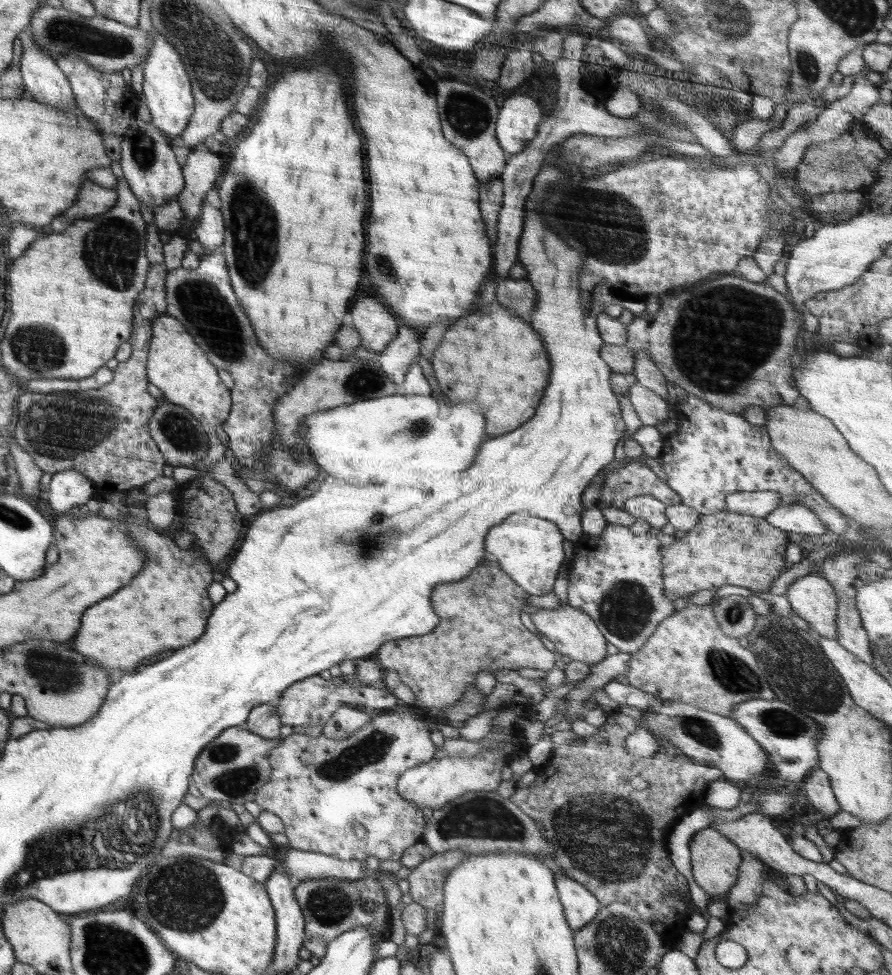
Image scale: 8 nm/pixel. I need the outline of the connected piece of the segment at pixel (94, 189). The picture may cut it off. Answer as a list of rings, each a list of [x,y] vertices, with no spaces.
[[[85,179],[76,202],[62,215],[53,219],[50,228],[55,233],[66,231],[66,228],[77,220],[108,212],[115,206],[118,198],[119,193],[115,189],[104,188],[103,185]]]

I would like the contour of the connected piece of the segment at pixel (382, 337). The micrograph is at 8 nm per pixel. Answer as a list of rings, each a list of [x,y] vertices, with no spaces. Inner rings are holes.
[[[362,298],[356,302],[348,323],[360,333],[361,345],[377,354],[386,350],[396,338],[401,325],[389,306],[376,298]]]

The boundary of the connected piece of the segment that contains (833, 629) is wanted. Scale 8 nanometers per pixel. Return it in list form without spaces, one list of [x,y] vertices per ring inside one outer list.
[[[817,570],[804,573],[794,584],[787,588],[786,598],[792,612],[806,620],[809,627],[824,638],[837,640],[837,599],[834,588]]]

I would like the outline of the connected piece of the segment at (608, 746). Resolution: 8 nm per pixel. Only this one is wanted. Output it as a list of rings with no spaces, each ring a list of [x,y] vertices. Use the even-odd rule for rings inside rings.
[[[610,713],[610,724],[606,722],[604,728],[598,728],[598,733],[592,737],[584,737],[580,740],[574,741],[570,745],[559,745],[553,749],[551,757],[546,763],[536,769],[536,778],[530,784],[526,786],[518,786],[515,793],[510,796],[510,800],[524,812],[530,818],[533,818],[537,824],[540,825],[540,829],[543,835],[547,838],[547,841],[554,846],[555,852],[552,854],[554,862],[558,865],[557,876],[560,877],[570,877],[576,882],[583,884],[594,896],[601,902],[601,906],[612,904],[613,902],[623,902],[629,904],[642,918],[646,926],[653,928],[660,939],[662,939],[669,948],[674,947],[680,942],[680,938],[684,936],[687,932],[687,920],[689,919],[689,914],[686,912],[687,901],[689,900],[690,892],[688,884],[686,882],[685,876],[678,872],[678,869],[672,864],[671,858],[669,857],[669,850],[667,849],[667,840],[669,839],[669,834],[674,826],[674,824],[686,816],[688,812],[696,809],[700,809],[702,806],[706,805],[705,798],[707,797],[707,790],[709,789],[709,784],[711,782],[720,780],[724,778],[724,773],[716,768],[714,765],[710,764],[700,764],[698,761],[694,761],[688,755],[685,755],[679,748],[676,748],[670,741],[666,739],[660,739],[656,737],[656,741],[659,744],[658,752],[653,754],[648,759],[642,759],[642,766],[634,766],[632,762],[634,759],[630,760],[624,752],[624,740],[628,737],[628,734],[632,735],[632,732],[636,732],[638,728],[636,720],[634,718],[628,718],[623,714],[616,714],[616,716],[611,716]],[[618,756],[622,756],[626,762],[620,762]],[[635,776],[641,776],[644,780],[648,780],[647,789],[635,789],[631,785],[631,780]]]

